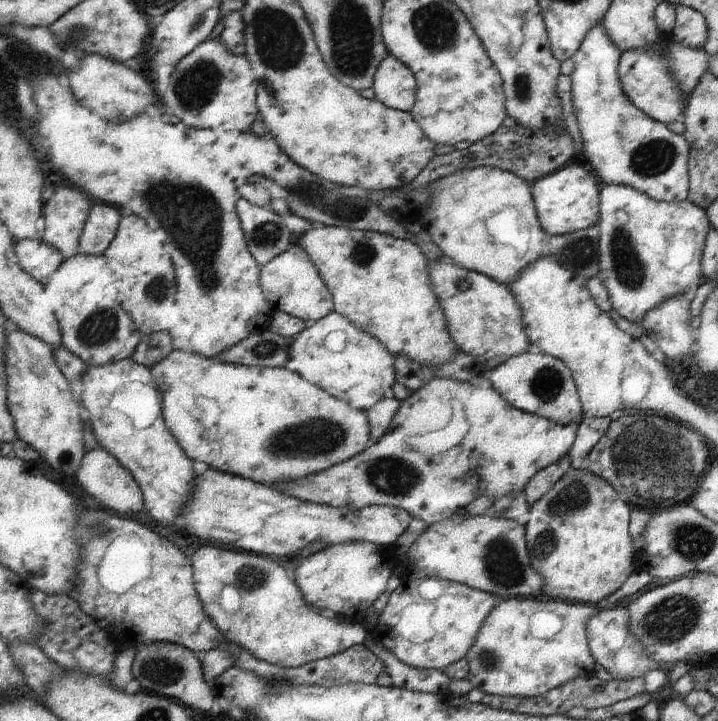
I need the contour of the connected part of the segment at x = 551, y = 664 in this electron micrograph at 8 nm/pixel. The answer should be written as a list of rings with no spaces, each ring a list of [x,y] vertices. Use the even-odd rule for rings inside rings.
[[[524,597],[513,599],[500,600],[500,603],[488,614],[486,621],[481,624],[481,628],[477,633],[477,638],[475,639],[474,645],[470,648],[470,653],[466,656],[469,663],[469,674],[467,680],[473,685],[473,688],[478,688],[478,690],[487,694],[494,694],[506,697],[538,697],[547,694],[550,690],[556,689],[557,687],[566,685],[568,682],[574,681],[576,678],[589,678],[594,677],[595,671],[595,661],[592,657],[591,651],[589,650],[588,640],[585,634],[587,621],[596,615],[598,609],[592,606],[586,606],[586,604],[568,604],[568,602],[556,602],[556,599],[551,599],[549,597]]]

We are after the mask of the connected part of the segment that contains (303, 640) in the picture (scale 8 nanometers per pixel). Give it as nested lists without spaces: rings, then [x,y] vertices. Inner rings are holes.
[[[214,546],[198,548],[189,560],[193,569],[196,593],[211,622],[229,642],[232,641],[250,654],[255,654],[257,658],[274,668],[300,667],[339,654],[352,646],[363,645],[368,636],[368,631],[361,621],[345,620],[340,616],[334,619],[325,618],[317,609],[308,606],[303,600],[298,586],[294,580],[289,578],[286,567],[282,563],[277,564],[277,562],[272,562],[255,553],[214,548]],[[226,586],[230,586],[234,590],[232,592],[234,602],[236,602],[236,596],[240,598],[237,612],[225,612],[221,608],[219,600]]]

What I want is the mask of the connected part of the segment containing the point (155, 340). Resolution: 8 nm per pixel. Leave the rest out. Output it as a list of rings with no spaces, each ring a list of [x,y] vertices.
[[[167,331],[142,334],[131,360],[145,368],[152,369],[172,352],[172,336]]]

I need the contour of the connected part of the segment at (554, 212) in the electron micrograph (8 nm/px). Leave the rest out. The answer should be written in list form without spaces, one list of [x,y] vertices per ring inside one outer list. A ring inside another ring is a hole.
[[[570,162],[562,170],[538,180],[531,190],[541,228],[548,236],[568,235],[599,224],[599,190],[583,164]]]

